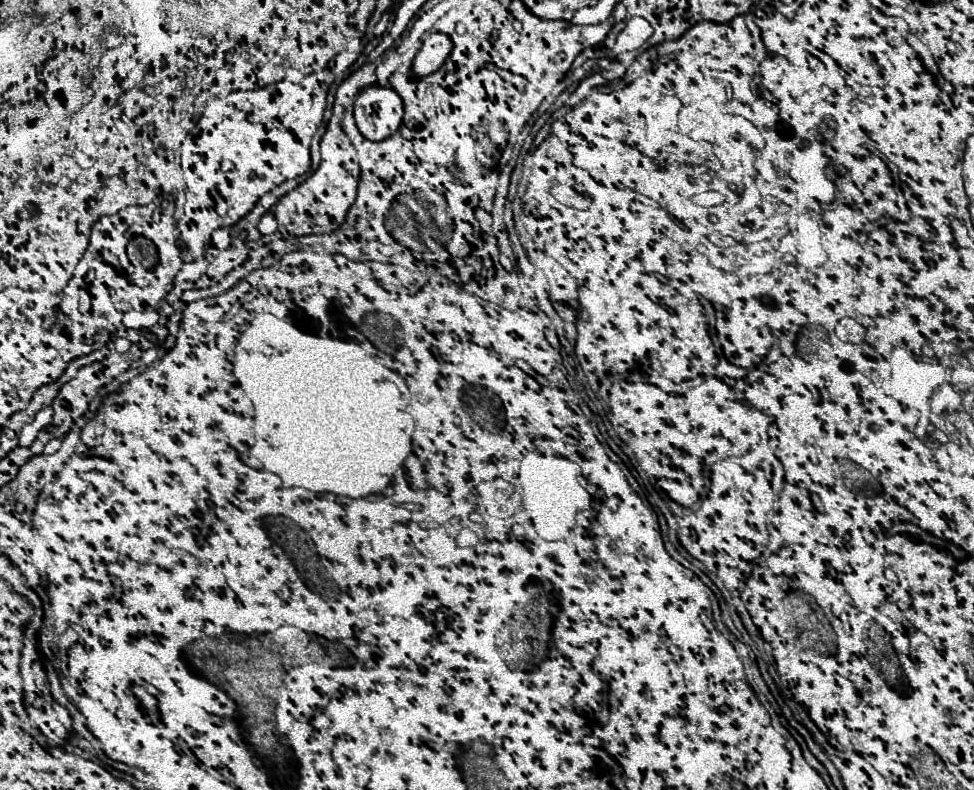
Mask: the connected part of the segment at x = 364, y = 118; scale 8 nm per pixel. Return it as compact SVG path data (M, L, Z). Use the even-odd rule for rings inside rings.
M369 87L353 105L359 131L369 141L381 141L389 137L401 121L401 99L395 89Z

